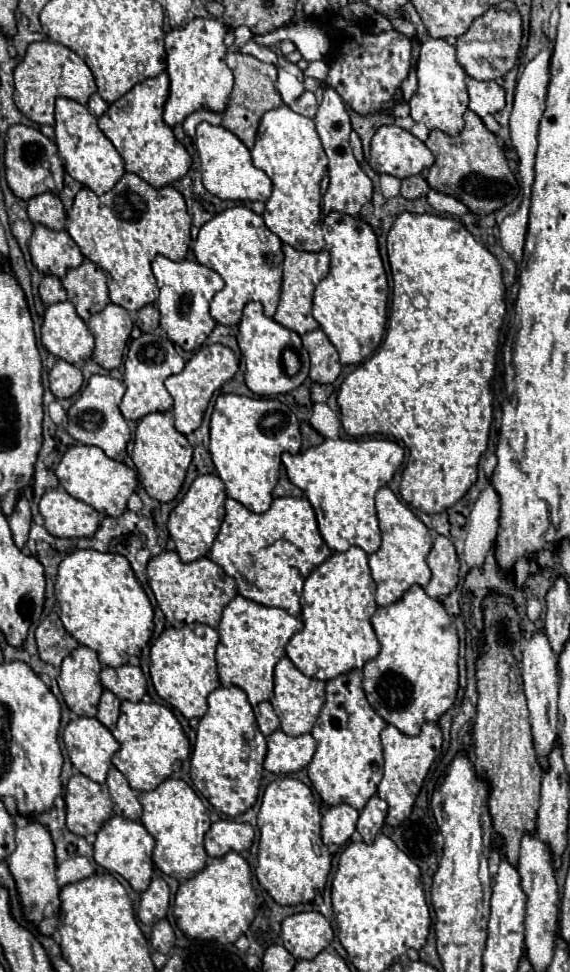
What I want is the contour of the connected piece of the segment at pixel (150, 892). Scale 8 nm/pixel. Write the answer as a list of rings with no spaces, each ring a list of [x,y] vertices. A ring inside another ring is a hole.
[[[153,878],[149,888],[141,894],[137,916],[143,924],[151,926],[167,914],[167,908],[169,908],[169,886],[163,878]]]

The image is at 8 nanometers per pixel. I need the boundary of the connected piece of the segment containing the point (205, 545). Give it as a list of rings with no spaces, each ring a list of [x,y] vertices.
[[[205,474],[193,480],[183,500],[169,514],[169,520],[167,520],[169,536],[175,542],[177,552],[183,562],[193,562],[209,554],[211,544],[225,518],[225,500],[227,500],[227,492],[225,492],[225,484],[221,482],[221,478],[215,474]]]

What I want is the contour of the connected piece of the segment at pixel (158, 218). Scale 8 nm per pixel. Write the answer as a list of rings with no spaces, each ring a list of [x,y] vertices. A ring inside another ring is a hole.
[[[127,172],[113,190],[97,196],[89,188],[81,188],[73,200],[73,208],[67,212],[67,232],[81,248],[81,254],[89,258],[91,262],[99,264],[101,270],[107,276],[109,296],[113,304],[123,306],[129,312],[137,312],[147,304],[153,304],[159,298],[159,288],[155,282],[155,276],[151,272],[151,260],[157,254],[163,254],[165,258],[173,262],[181,262],[187,256],[187,250],[191,246],[191,216],[187,214],[187,208],[183,194],[175,190],[173,186],[161,186],[153,188],[149,182],[139,178],[137,174]]]

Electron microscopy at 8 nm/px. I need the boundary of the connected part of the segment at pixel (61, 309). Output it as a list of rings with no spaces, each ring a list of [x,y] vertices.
[[[67,300],[51,304],[45,310],[41,342],[53,356],[71,364],[85,362],[95,348],[93,334],[75,312],[75,306]]]

